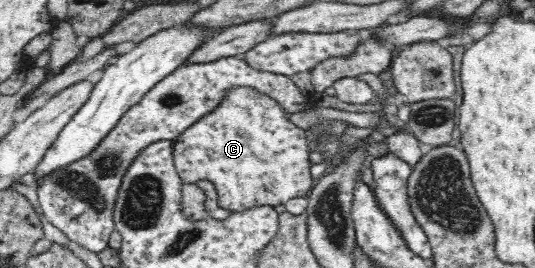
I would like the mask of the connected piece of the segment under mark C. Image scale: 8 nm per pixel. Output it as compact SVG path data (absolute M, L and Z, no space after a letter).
M232 88L222 100L222 103L212 113L201 117L193 126L190 126L173 141L173 162L184 184L197 183L202 180L212 182L218 192L219 204L231 213L248 209L248 207L254 207L254 205L271 205L272 207L282 209L284 204L290 201L290 199L307 196L315 182L310 176L310 166L312 163L309 160L309 152L312 145L306 135L305 129L300 129L290 122L288 115L278 106L277 101L254 91L252 88Z

